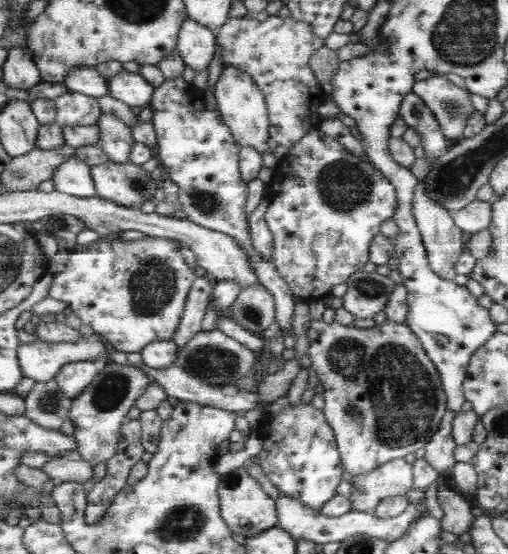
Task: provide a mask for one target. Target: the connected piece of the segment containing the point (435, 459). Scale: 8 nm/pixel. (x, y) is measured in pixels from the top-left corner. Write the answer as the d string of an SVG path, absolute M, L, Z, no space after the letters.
M446 410L440 420L438 429L431 435L423 447L423 460L438 474L447 472L454 465L453 451L456 444L451 436L451 421L457 412Z

